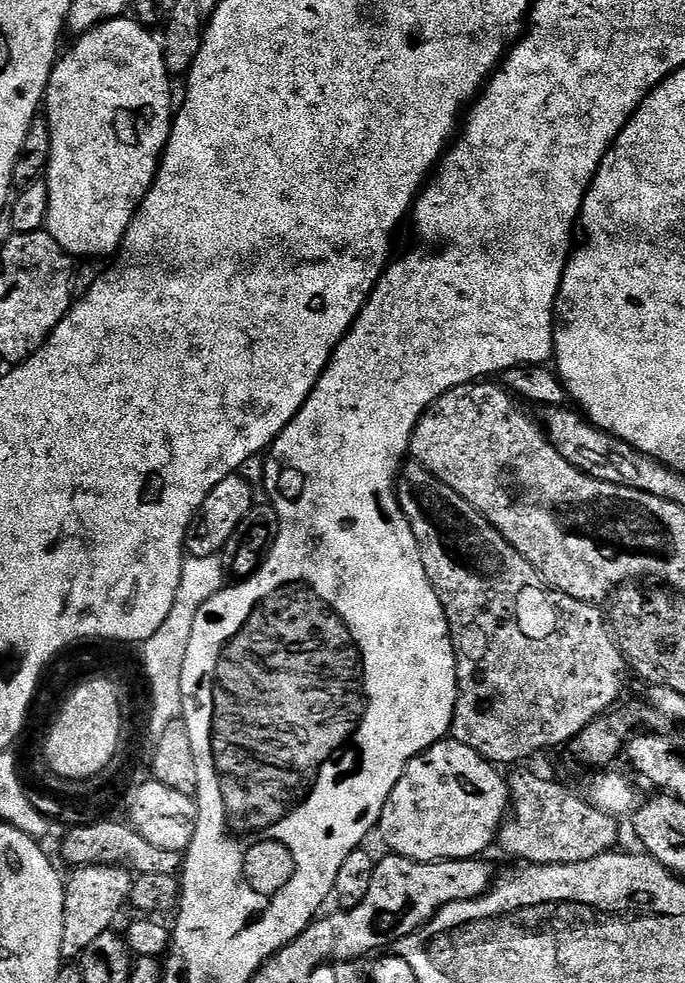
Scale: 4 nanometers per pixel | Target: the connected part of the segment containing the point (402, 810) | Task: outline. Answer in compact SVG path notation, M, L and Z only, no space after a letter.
M445 738L436 743L428 751L421 756L416 756L408 763L406 770L402 774L402 778L398 782L398 786L394 786L394 790L390 794L390 798L386 802L386 806L380 815L378 825L378 836L384 839L384 844L388 847L389 853L397 856L404 856L406 859L414 859L418 863L434 863L441 860L465 860L467 862L475 861L480 858L484 851L491 844L497 843L502 825L505 823L506 817L510 812L510 784L507 779L500 777L501 769L497 765L492 764L489 760L484 760L474 750L470 750L470 746L462 746L462 742Z

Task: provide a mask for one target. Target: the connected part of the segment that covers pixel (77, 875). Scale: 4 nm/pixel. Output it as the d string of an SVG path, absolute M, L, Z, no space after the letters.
M110 864L77 867L72 873L72 877L67 877L64 890L62 954L68 962L75 961L90 942L113 927L116 915L129 903L134 883L133 873L128 868Z

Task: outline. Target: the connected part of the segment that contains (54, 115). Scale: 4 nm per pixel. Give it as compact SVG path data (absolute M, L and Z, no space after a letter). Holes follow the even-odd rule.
M121 18L110 20L104 24L91 29L91 31L79 35L76 45L68 53L61 55L52 67L52 73L48 79L48 90L44 94L46 105L46 119L50 126L50 158L48 159L48 170L46 183L50 194L50 206L48 207L48 222L46 231L62 246L64 251L73 258L96 258L92 256L108 256L120 251L120 243L124 235L128 233L128 227L136 217L140 208L140 201L146 198L146 194L152 189L152 183L156 177L156 169L164 148L168 145L168 139L172 133L172 121L174 119L174 104L172 108L172 84L173 77L168 75L166 62L164 61L164 46L159 39L151 36L152 32L135 18ZM136 152L136 197L132 200L132 180L124 176L124 156L132 156Z

